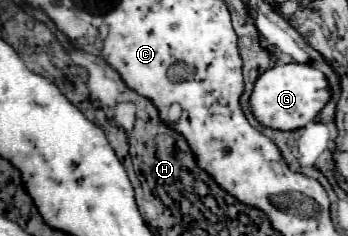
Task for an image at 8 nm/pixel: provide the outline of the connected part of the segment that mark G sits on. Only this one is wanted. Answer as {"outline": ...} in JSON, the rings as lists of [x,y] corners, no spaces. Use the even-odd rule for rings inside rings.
{"outline":[[[276,64],[266,70],[254,86],[250,106],[256,120],[276,130],[298,130],[316,120],[318,112],[330,102],[332,88],[328,78],[310,64]]]}

